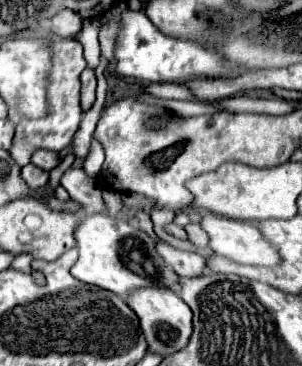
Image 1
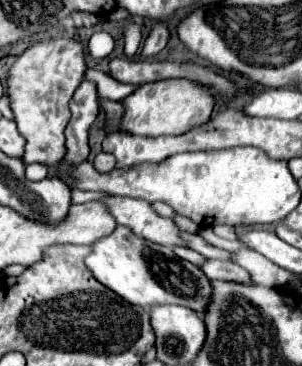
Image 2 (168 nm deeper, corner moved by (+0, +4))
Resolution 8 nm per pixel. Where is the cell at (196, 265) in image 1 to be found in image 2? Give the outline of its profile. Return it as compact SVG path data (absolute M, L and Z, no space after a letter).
M207 260L203 266L203 272L207 278L213 280L225 280L225 282L241 282L241 284L253 284L251 274L241 268L235 262L223 262L223 260Z

